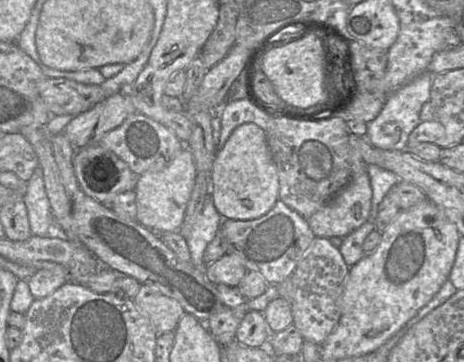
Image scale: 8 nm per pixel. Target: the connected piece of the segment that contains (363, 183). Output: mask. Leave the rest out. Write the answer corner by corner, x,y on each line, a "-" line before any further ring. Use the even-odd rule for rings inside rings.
367,172
355,174
307,223
315,237
344,238
370,219
372,188

